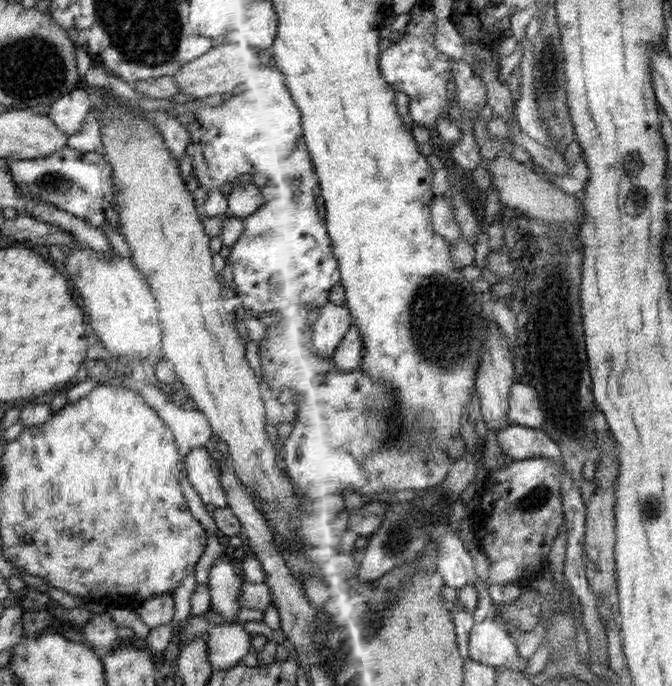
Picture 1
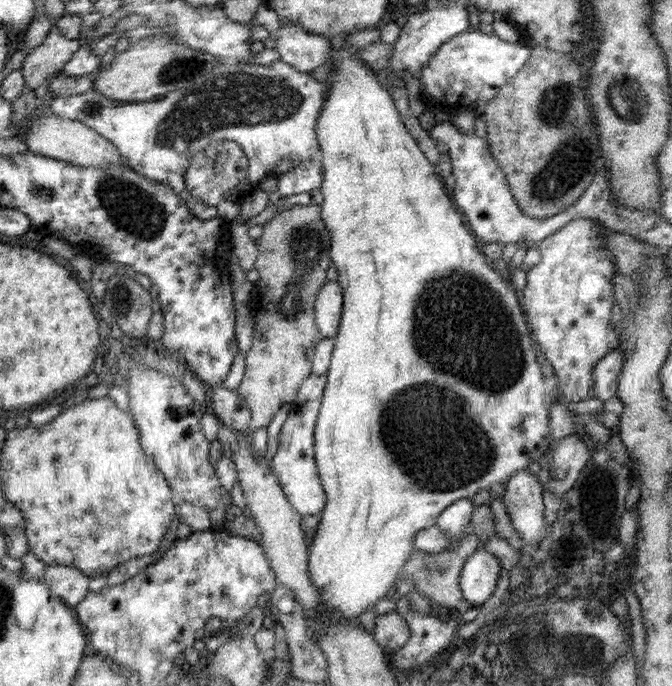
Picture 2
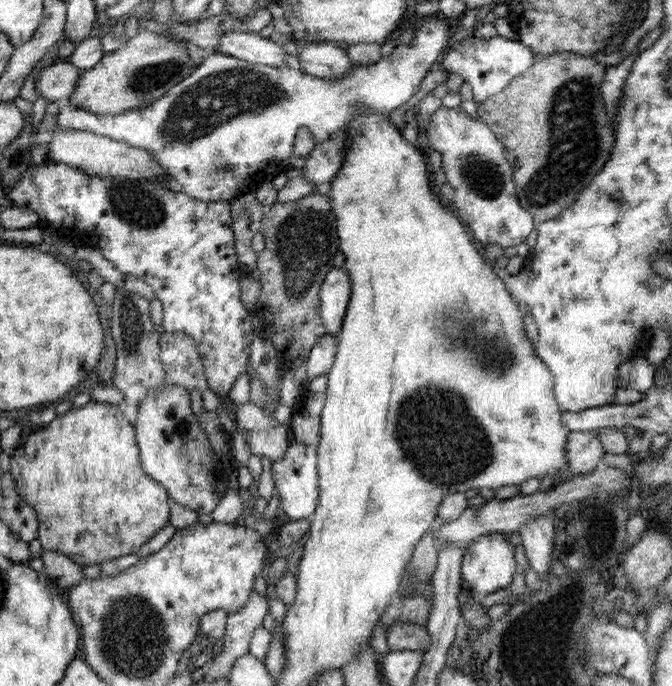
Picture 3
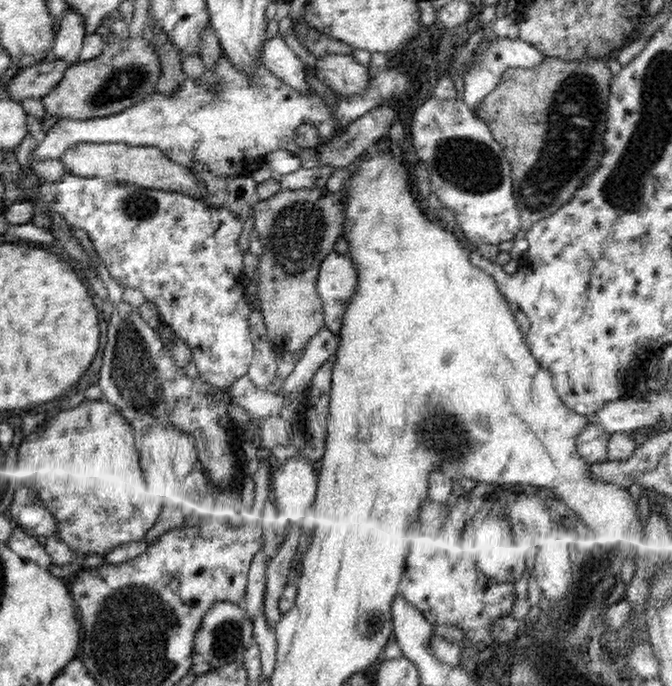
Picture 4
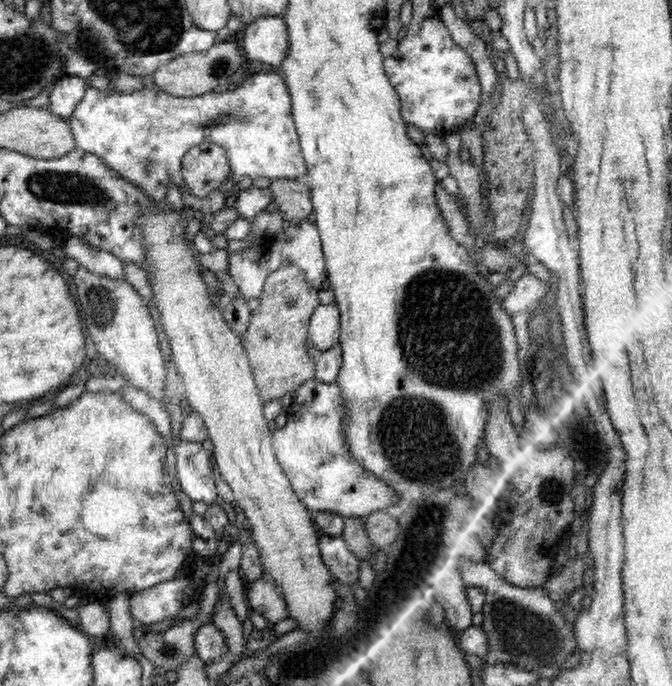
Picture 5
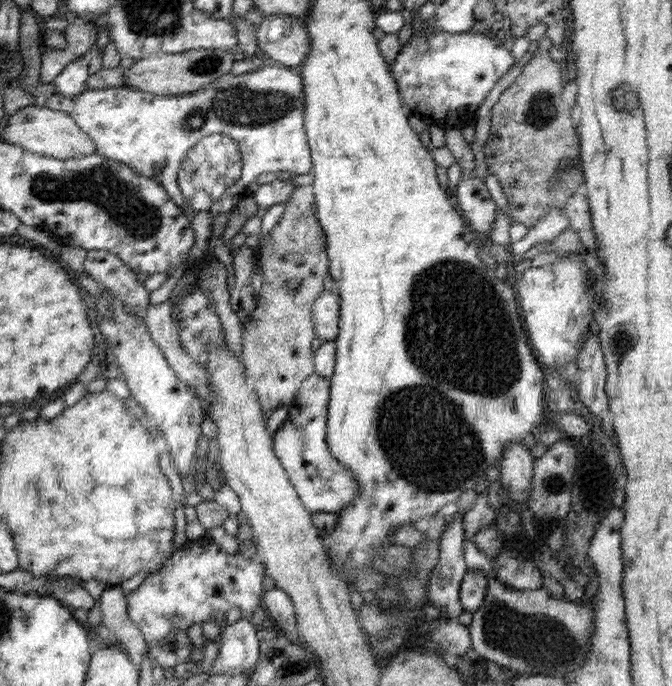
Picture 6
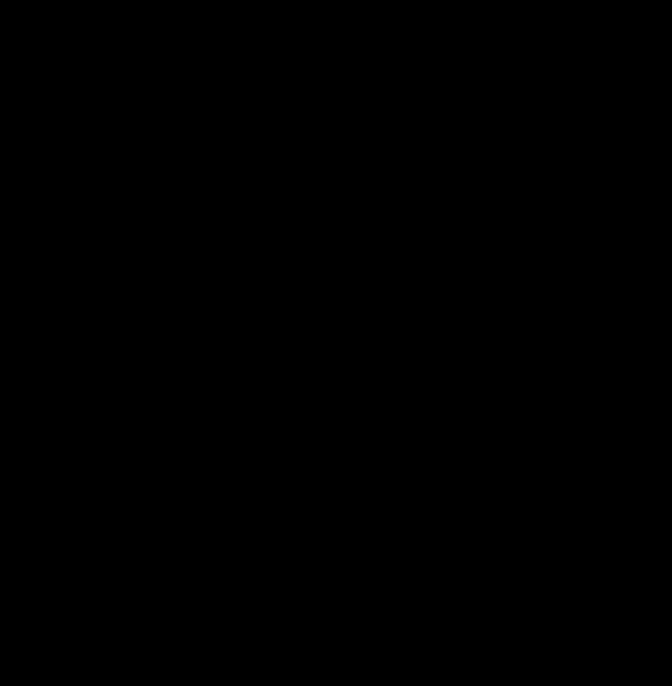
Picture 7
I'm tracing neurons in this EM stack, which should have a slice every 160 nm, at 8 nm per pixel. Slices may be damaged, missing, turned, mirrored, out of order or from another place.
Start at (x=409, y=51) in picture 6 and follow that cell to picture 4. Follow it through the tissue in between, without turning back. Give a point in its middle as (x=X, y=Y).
(x=488, y=63)

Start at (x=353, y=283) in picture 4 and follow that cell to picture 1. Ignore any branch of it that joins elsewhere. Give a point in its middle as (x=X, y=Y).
(x=334, y=320)

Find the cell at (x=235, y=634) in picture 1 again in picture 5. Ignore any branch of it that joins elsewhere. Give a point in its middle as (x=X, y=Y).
(x=209, y=643)

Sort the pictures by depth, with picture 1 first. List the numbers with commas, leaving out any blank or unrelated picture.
1, 5, 6, 2, 3, 4

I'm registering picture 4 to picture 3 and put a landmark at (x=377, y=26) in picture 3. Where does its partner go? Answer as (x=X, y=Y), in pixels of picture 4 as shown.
(x=371, y=25)

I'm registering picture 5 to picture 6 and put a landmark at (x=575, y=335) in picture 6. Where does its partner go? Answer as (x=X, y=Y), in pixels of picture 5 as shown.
(x=571, y=339)

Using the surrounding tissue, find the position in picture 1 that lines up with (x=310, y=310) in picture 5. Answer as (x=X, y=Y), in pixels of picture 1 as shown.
(x=312, y=301)

